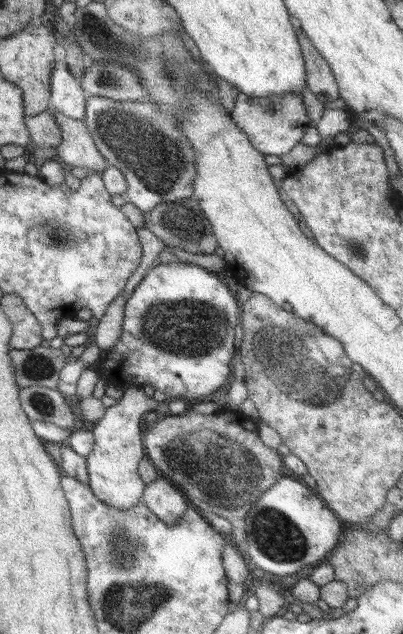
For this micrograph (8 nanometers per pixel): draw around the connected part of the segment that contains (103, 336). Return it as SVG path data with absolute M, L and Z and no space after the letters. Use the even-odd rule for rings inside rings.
M122 292L114 303L108 307L106 314L99 320L96 326L96 335L94 335L94 345L97 346L102 353L114 347L122 335L122 321L124 321L125 301Z

